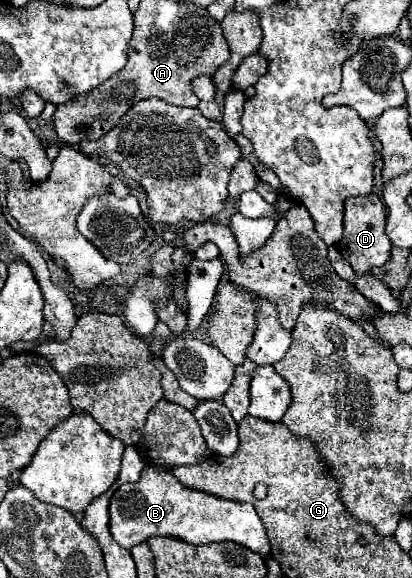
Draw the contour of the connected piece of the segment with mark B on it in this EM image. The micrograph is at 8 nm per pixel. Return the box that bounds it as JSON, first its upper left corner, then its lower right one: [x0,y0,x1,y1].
[110,467,270,557]

